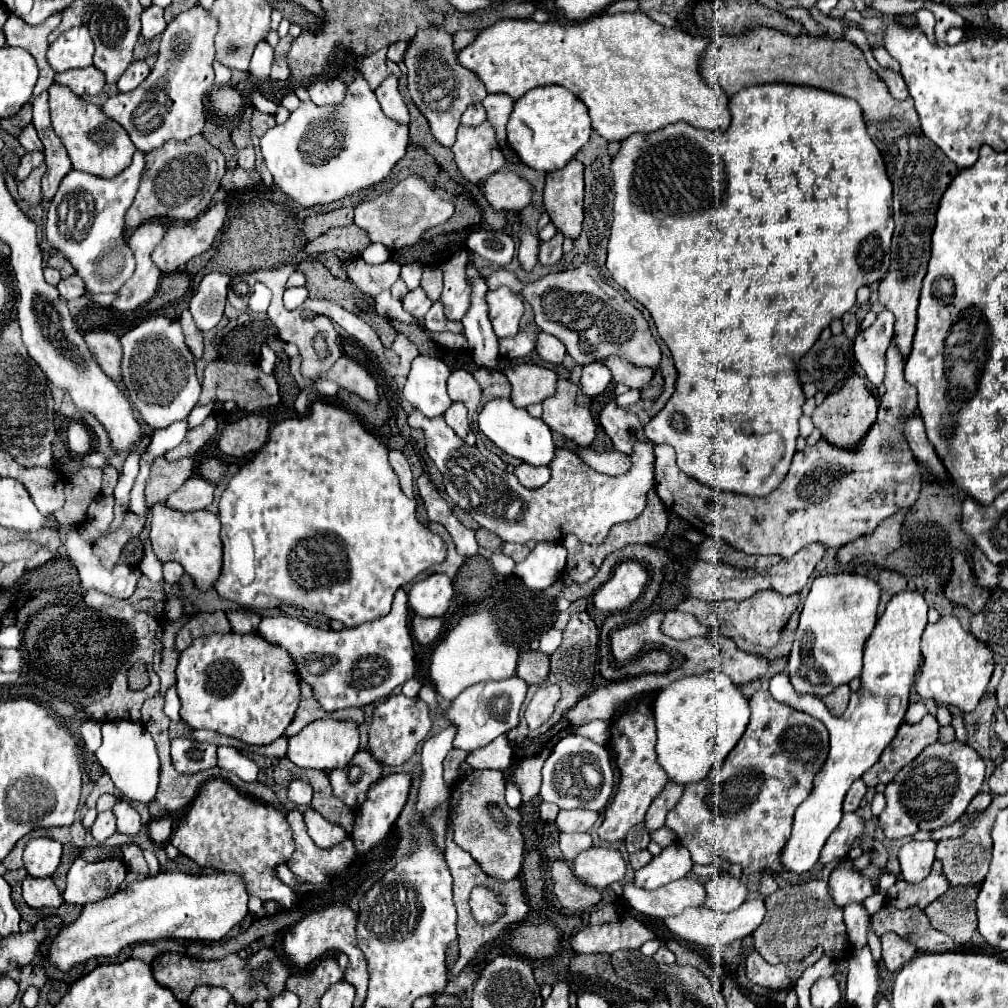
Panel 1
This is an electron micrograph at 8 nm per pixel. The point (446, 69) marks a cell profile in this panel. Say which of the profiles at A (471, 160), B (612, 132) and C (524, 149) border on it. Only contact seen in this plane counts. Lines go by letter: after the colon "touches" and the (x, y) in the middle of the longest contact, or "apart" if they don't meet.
A: touches (455, 136)
B: touches (471, 71)
C: apart

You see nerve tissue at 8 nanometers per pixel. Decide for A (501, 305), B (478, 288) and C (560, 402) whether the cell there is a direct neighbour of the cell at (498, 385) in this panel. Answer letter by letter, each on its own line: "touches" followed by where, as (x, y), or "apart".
A: apart
B: touches (487, 369)
C: apart

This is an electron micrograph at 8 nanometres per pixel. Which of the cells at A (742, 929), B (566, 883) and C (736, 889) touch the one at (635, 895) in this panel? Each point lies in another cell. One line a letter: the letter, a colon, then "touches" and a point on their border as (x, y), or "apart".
A: touches (684, 910)
B: apart
C: touches (705, 894)

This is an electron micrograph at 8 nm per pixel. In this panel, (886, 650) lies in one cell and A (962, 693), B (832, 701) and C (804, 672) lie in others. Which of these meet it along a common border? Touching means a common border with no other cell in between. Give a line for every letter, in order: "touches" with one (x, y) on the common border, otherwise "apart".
A: touches (921, 656)
B: touches (845, 708)
C: touches (799, 690)

